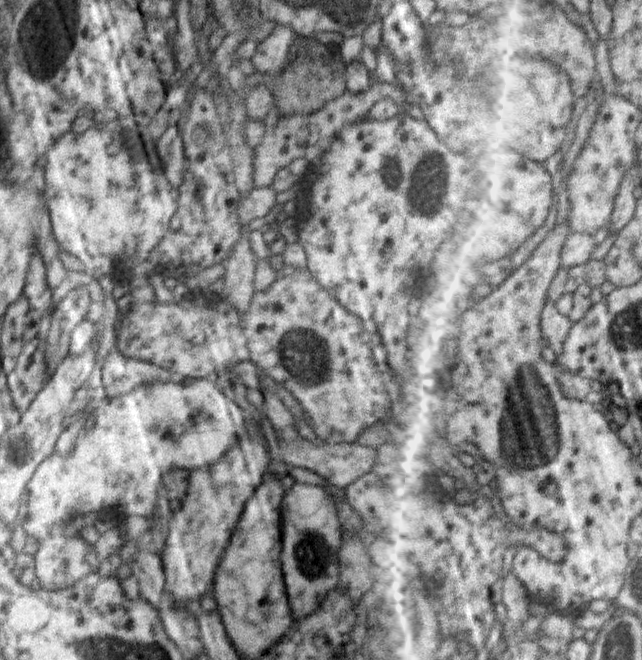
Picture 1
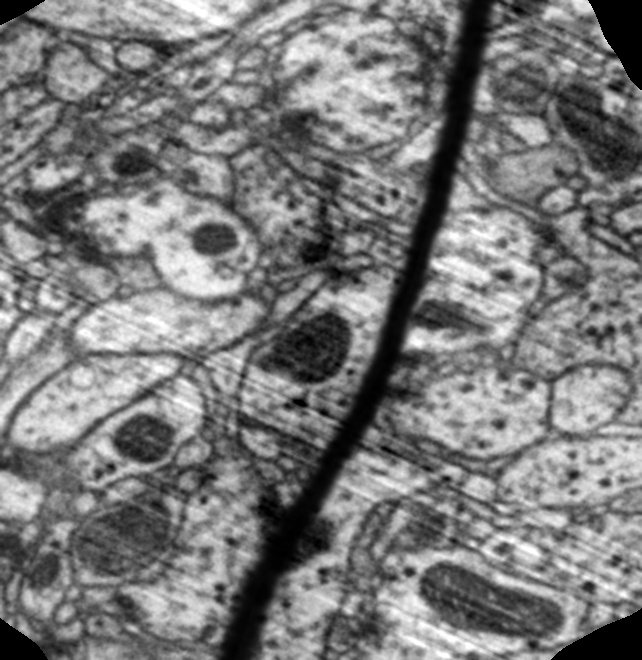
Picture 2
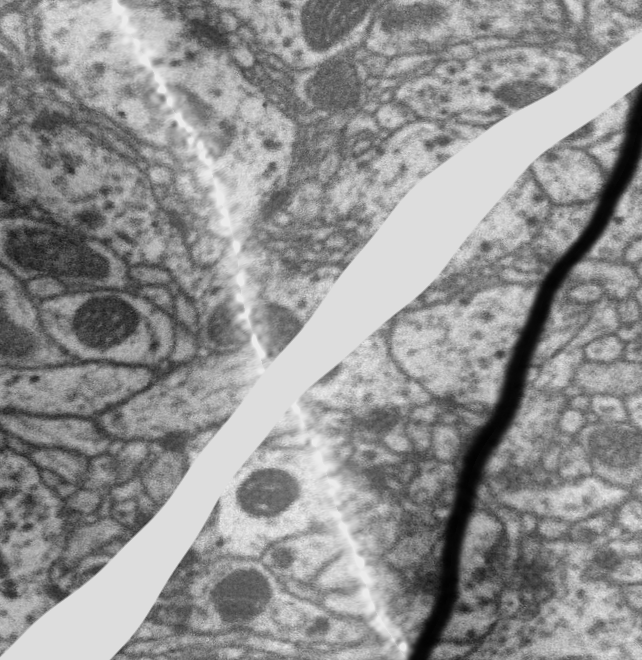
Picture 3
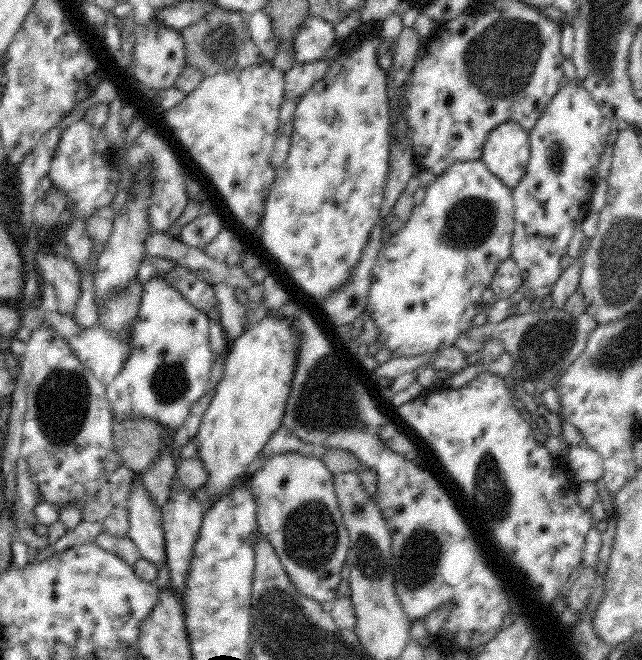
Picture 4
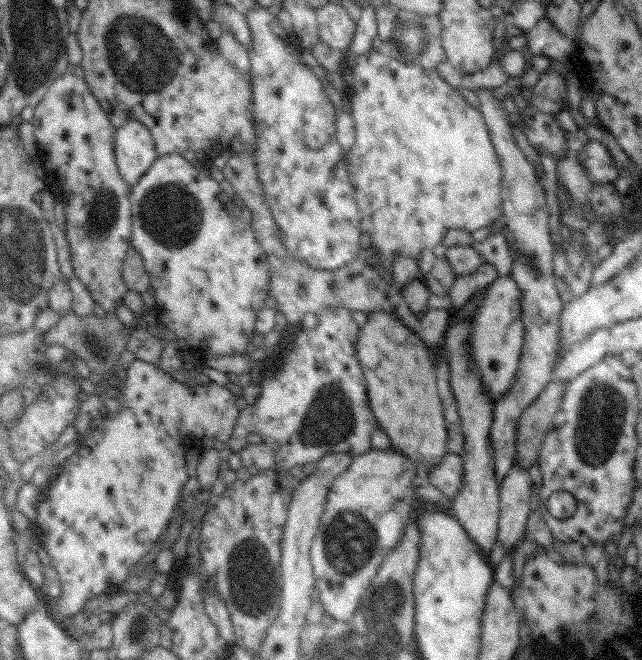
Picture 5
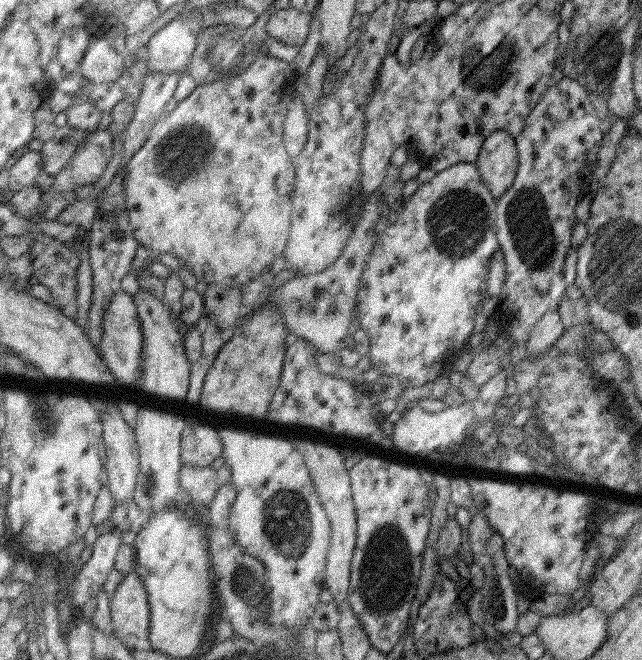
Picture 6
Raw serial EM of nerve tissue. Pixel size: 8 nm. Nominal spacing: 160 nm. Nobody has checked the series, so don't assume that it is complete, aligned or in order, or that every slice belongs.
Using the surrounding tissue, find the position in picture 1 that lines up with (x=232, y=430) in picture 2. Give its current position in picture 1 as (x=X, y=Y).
(x=346, y=477)

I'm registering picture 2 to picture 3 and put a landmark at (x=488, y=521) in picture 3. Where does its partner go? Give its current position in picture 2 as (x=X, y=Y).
(x=432, y=105)

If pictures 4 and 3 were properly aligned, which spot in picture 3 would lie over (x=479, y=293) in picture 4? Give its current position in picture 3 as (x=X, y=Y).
(x=371, y=154)

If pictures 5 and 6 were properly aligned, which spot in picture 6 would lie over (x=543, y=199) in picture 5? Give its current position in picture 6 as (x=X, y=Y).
(x=96, y=214)

